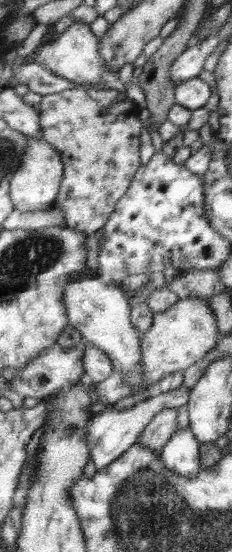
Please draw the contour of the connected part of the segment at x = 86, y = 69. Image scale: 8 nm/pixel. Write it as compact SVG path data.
M75 21L60 34L54 34L54 36L49 34L29 60L40 63L56 75L76 84L90 84L91 87L94 87L94 84L102 84L102 86L108 86L110 90L126 92L126 85L120 81L119 71L114 73L102 63L102 59L98 55L98 40L99 38L92 33L88 23Z

